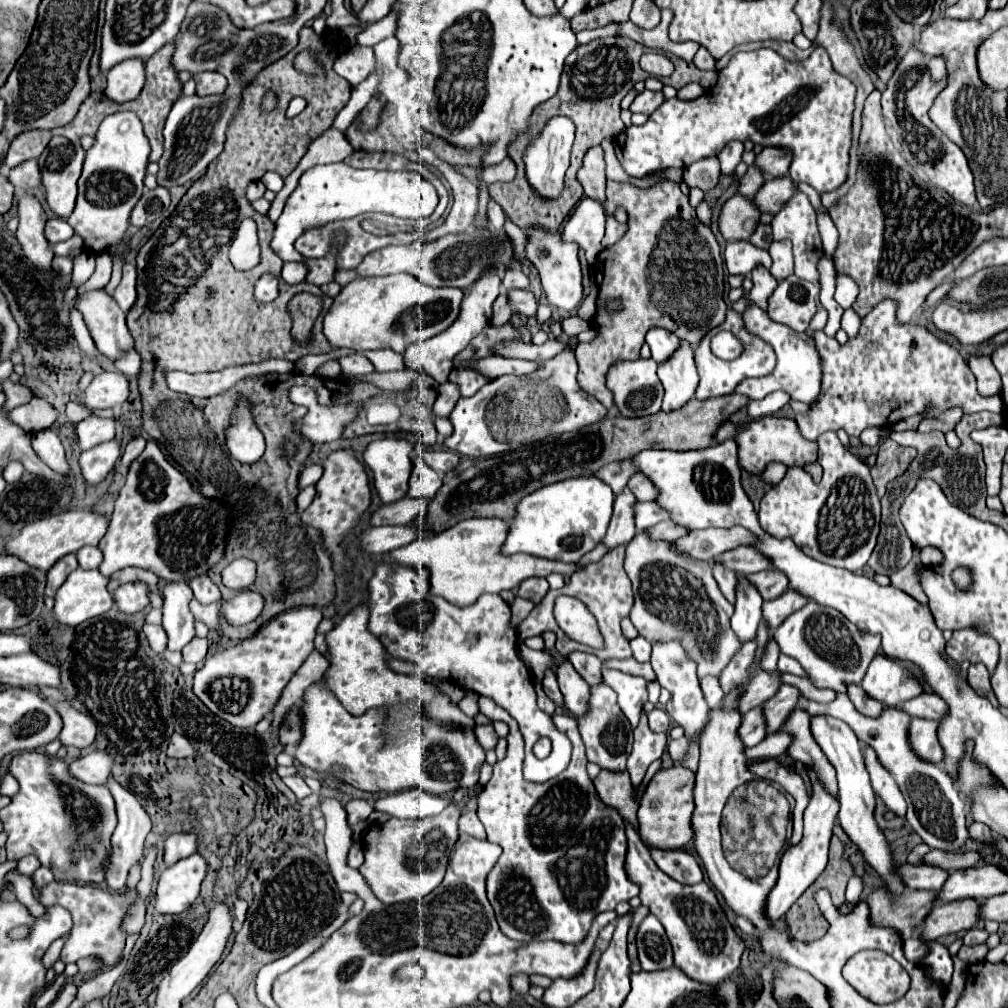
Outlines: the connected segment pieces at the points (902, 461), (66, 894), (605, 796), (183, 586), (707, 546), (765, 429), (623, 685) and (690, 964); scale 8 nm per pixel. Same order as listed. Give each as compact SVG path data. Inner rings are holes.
M884 440L878 448L878 460L874 466L870 467L874 484L876 484L877 494L884 494L884 488L890 480L900 476L908 464L914 460L916 450L914 448L904 448L896 444L894 440Z
M52 882L52 886L44 888L44 894L40 896L40 904L44 906L62 906L72 914L74 926L72 932L62 948L62 962L76 962L86 956L100 956L104 958L104 966L112 968L118 964L126 934L120 930L120 922L126 916L128 906L134 902L136 892L124 890L122 894L110 894L108 890L102 890L92 884L74 884L74 882Z
M602 770L594 778L594 786L596 786L600 800L604 804L610 804L612 808L616 808L624 816L624 820L628 820L638 833L638 820L636 820L638 800L636 800L636 792L630 784L628 772Z
M172 582L164 590L164 630L168 634L168 650L182 650L196 638L194 618L188 610L192 590L186 582Z
M734 526L734 528L706 528L706 530L692 530L688 536L676 540L676 548L682 552L692 554L694 558L712 562L712 558L734 550L738 546L754 546L758 542L758 538L742 528L742 526Z
M764 416L764 418L754 420L750 424L744 424L744 426L736 426L732 422L726 422L726 426L722 426L716 432L718 442L722 442L730 436L736 438L738 452L740 452L740 464L752 474L762 472L766 468L766 464L770 464L770 462L782 462L786 466L804 466L808 462L816 462L818 444L814 440L806 440L798 430L796 420L790 420L790 418Z
M602 670L602 674L604 674L604 682L608 682L608 686L612 686L616 690L618 704L620 704L624 716L630 720L632 728L636 728L642 708L648 702L646 680L624 674L620 670Z
M626 822L628 836L628 856L626 856L626 872L632 882L640 886L640 900L650 912L662 922L666 934L674 948L674 964L682 968L690 978L706 984L718 984L726 980L738 966L740 956L746 948L744 940L736 934L734 926L728 922L722 906L714 890L706 884L680 884L668 878L650 858L646 846L634 828Z

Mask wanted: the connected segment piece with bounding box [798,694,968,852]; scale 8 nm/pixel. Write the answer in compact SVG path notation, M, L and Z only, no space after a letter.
M838 694L834 702L830 704L818 704L808 698L800 698L798 708L806 710L812 716L832 716L842 722L846 722L858 736L860 742L866 742L872 746L878 754L878 762L894 776L906 804L906 820L912 826L912 830L930 846L938 850L958 850L964 846L968 838L968 828L966 828L966 802L960 798L958 790L954 788L954 780L950 778L948 772L940 770L938 764L924 760L918 756L908 740L908 728L912 716L906 714L902 708L884 708L880 718L870 718L860 714L850 698L846 694Z

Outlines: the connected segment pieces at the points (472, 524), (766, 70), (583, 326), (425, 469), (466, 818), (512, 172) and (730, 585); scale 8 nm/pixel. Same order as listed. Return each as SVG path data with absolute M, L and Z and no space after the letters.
M472 518L462 520L456 526L440 532L434 538L418 538L416 542L396 548L384 556L384 560L392 564L416 566L430 572L432 594L444 596L448 602L456 606L470 606L478 600L478 596L492 592L498 594L502 590L514 590L522 580L530 576L548 576L558 572L562 576L572 576L572 572L582 570L582 566L573 563L548 560L532 554L502 554L502 544L508 536L508 522L500 518Z
M821 47L816 48L806 60L788 60L772 48L736 52L732 54L728 66L720 70L718 82L700 98L690 102L682 102L678 98L666 100L664 106L660 106L660 110L656 110L656 114L652 114L644 126L624 128L616 138L618 160L630 176L644 178L654 172L682 166L686 168L702 158L718 156L718 152L732 140L752 140L760 146L790 148L794 154L790 178L810 184L822 196L840 188L848 178L854 96L856 86L832 68L828 54Z
M570 316L570 318L566 318L566 320L562 322L562 330L564 330L568 336L578 336L580 332L590 330L590 328L592 328L592 322L586 322L586 320L578 318L578 316Z
M414 458L412 476L408 482L408 497L434 498L440 486L442 486L442 474L432 470L422 458Z
M464 812L459 818L458 829L460 833L470 834L470 836L474 836L474 838L486 840L484 826L478 822L476 812Z
M510 158L502 160L500 164L494 166L486 166L484 168L484 182L486 184L494 184L494 182L512 182L512 178L516 176L516 166Z
M714 562L712 564L712 572L714 572L714 580L718 582L722 594L728 598L728 602L734 604L734 588L736 588L736 576L732 570L728 570L722 562Z

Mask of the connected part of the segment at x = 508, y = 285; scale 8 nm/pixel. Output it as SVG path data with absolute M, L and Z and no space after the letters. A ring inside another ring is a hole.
M512 266L512 270L506 270L502 276L502 284L506 290L530 290L530 280L520 266Z

